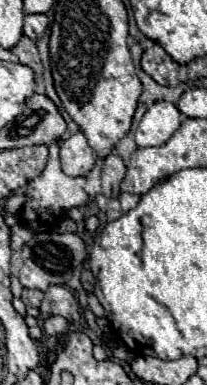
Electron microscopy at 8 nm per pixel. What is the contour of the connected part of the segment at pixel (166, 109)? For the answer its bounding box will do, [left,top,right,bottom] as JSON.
[135,101,181,147]

